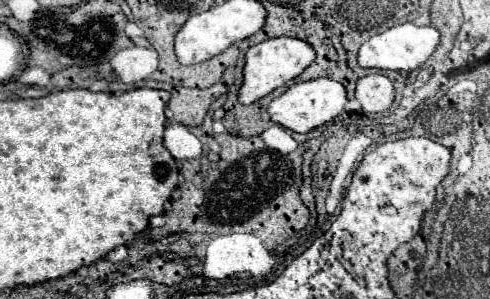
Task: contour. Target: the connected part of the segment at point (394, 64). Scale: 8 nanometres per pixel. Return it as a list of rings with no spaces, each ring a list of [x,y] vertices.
[[[411,22],[393,26],[373,38],[369,38],[359,48],[359,66],[361,68],[377,68],[377,70],[413,70],[419,68],[439,46],[439,30],[435,26],[417,26]]]

